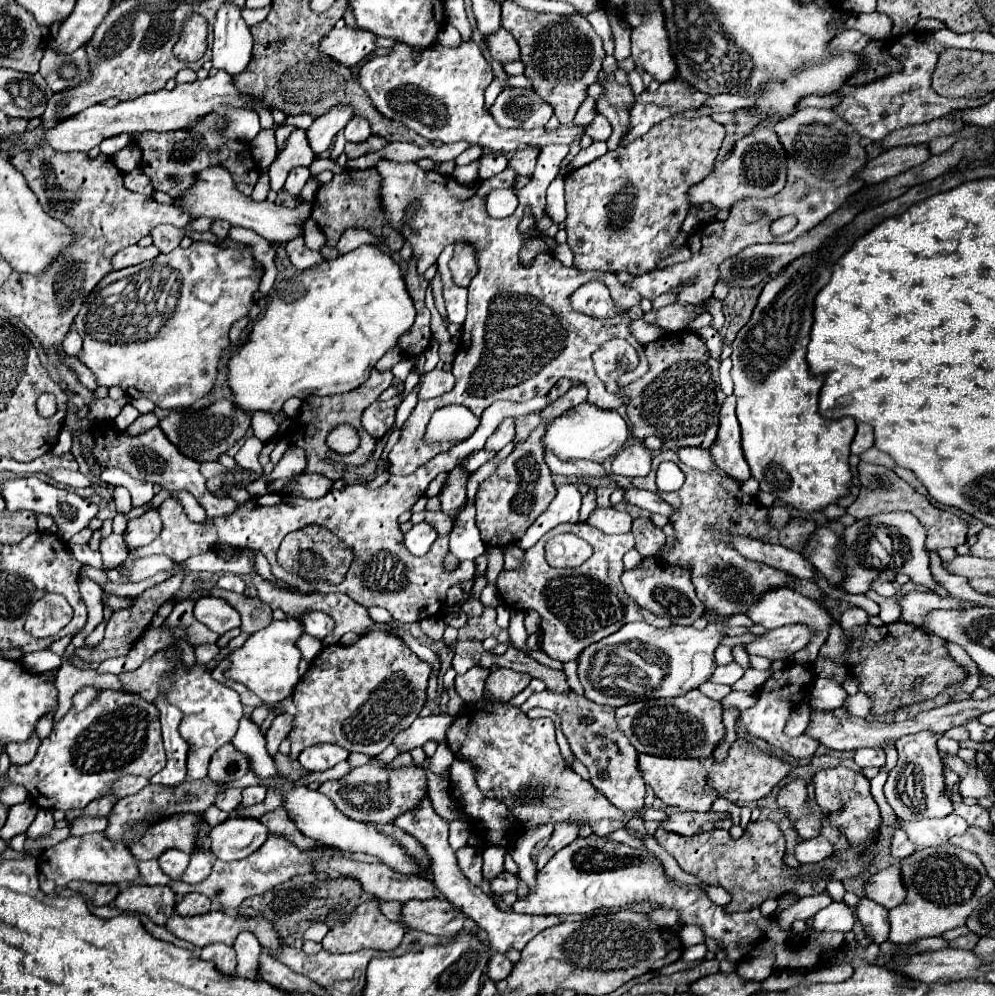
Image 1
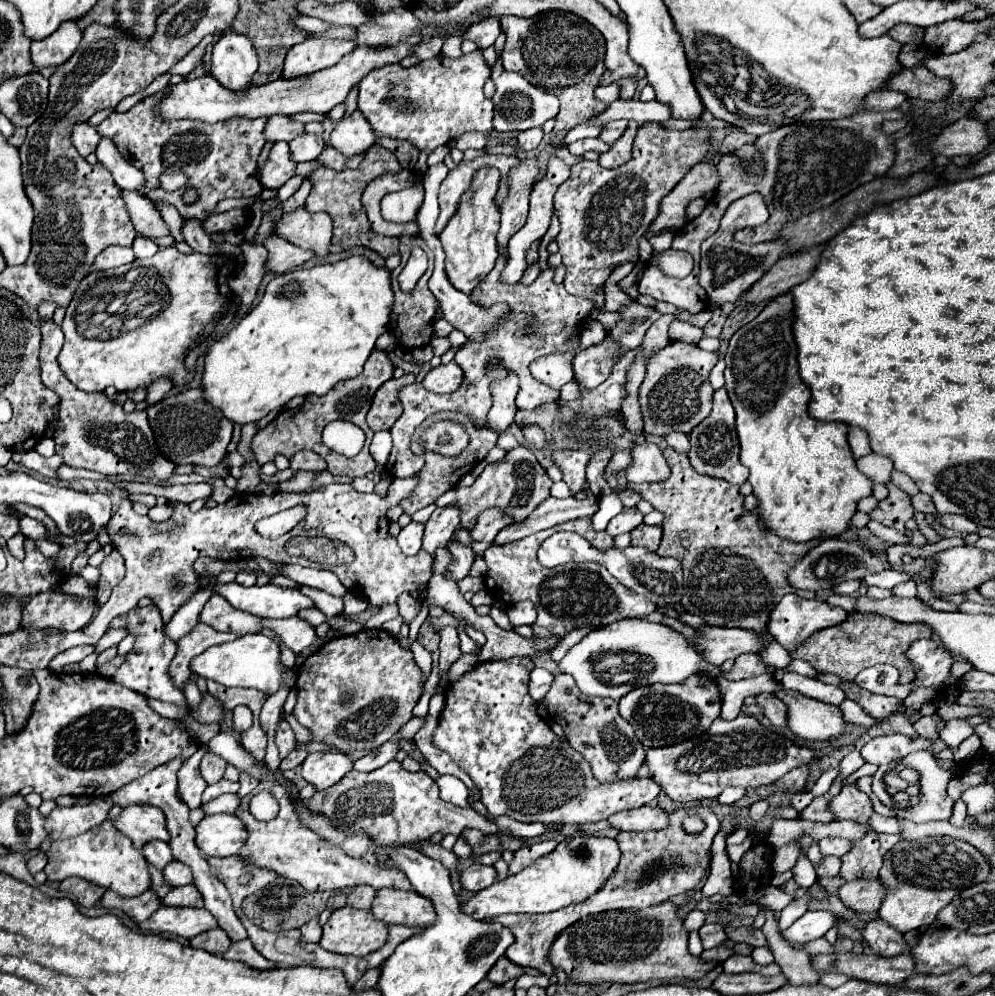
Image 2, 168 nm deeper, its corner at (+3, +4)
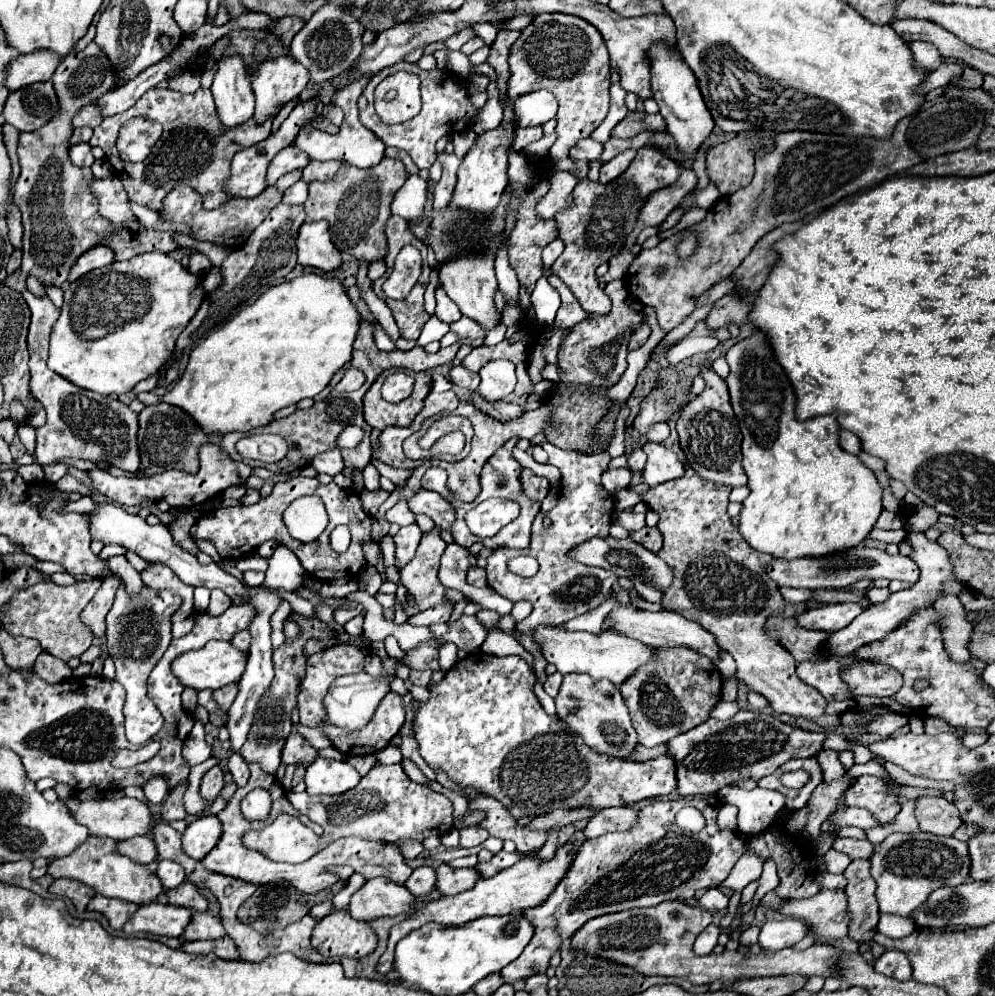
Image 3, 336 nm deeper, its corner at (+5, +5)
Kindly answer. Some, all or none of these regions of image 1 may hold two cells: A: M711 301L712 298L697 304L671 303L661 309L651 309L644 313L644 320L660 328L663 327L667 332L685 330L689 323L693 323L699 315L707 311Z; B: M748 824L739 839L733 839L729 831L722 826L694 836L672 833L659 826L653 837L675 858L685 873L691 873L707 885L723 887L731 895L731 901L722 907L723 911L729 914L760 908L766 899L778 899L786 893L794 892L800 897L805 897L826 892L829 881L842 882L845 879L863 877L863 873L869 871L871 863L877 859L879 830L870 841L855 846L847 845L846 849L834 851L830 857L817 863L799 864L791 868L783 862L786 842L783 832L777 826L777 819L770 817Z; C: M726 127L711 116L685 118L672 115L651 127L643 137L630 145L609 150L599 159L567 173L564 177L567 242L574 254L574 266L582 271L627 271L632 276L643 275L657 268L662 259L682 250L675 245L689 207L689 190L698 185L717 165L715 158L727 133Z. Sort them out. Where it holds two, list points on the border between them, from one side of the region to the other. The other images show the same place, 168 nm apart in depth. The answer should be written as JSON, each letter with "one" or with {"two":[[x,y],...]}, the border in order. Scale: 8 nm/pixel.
{"A":"one","B":"one","C":"one"}

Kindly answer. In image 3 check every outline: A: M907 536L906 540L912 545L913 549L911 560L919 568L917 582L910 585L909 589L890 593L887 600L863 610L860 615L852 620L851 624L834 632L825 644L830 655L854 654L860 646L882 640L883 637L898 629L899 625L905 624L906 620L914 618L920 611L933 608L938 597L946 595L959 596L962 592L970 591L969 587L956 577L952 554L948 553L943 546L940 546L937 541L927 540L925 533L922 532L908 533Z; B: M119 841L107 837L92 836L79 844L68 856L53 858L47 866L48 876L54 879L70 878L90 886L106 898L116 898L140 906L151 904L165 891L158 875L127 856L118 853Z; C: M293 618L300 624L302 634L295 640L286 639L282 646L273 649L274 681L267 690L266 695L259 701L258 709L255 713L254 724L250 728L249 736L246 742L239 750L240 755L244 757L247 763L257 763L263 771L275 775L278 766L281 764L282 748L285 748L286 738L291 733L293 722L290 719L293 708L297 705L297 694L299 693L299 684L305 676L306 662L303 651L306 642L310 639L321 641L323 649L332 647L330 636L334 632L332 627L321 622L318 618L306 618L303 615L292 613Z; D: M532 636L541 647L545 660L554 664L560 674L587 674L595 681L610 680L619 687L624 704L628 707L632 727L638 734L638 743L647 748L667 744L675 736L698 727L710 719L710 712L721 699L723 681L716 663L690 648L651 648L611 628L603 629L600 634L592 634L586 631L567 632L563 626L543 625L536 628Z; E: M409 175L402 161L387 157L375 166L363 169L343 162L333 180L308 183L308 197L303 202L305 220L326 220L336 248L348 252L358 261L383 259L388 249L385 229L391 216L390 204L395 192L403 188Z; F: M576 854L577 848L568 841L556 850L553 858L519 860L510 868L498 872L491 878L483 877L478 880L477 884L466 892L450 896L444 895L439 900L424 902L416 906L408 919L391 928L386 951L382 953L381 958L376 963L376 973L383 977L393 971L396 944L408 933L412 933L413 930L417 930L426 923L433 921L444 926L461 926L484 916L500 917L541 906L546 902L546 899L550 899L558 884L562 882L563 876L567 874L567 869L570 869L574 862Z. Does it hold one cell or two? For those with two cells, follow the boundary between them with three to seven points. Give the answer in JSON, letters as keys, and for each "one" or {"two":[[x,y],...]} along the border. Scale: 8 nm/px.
{"A":"one","B":"one","C":"one","D":{"two":[[657,649],[655,658],[643,664],[619,687]]},"E":"one","F":"one"}

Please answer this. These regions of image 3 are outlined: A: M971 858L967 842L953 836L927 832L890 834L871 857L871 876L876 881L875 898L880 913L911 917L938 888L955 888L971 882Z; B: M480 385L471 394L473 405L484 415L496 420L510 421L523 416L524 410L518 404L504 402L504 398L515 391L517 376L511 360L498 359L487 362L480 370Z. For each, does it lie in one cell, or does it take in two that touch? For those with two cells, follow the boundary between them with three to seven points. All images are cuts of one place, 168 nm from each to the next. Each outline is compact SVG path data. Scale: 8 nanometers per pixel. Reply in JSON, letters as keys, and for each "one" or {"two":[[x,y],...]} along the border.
{"A":"one","B":{"two":[[476,391],[487,401],[495,402],[500,399],[503,401]]}}

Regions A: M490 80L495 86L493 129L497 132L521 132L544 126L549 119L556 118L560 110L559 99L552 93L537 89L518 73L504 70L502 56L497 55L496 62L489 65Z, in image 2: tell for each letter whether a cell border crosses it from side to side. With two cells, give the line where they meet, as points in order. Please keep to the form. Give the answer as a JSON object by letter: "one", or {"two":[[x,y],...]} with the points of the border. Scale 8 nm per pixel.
{"A":"one"}

